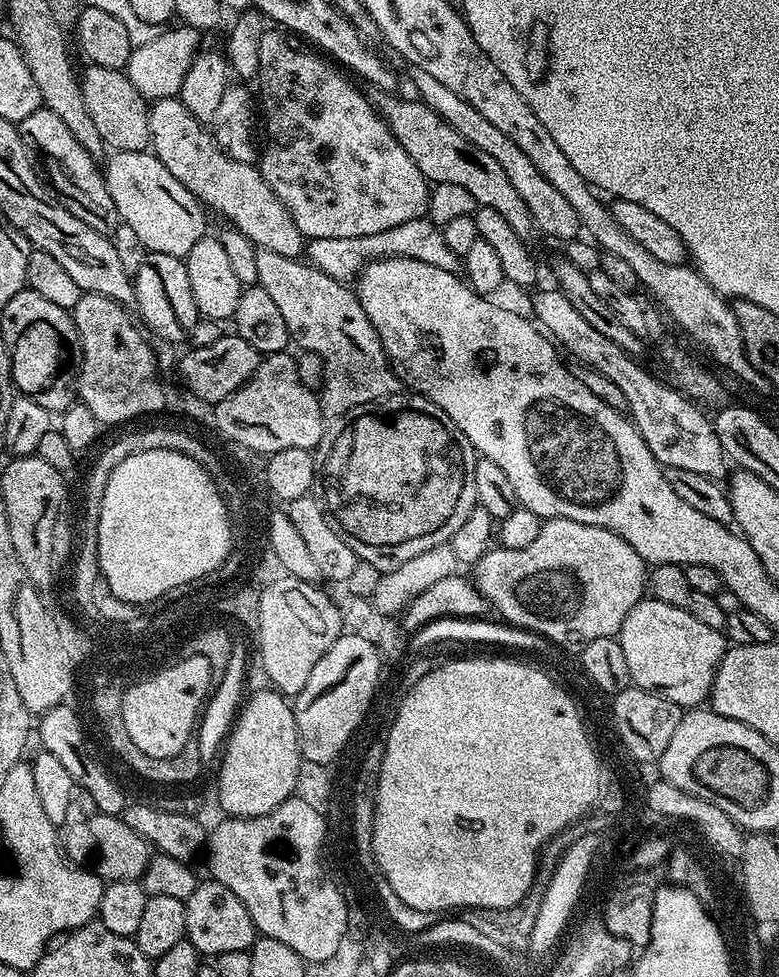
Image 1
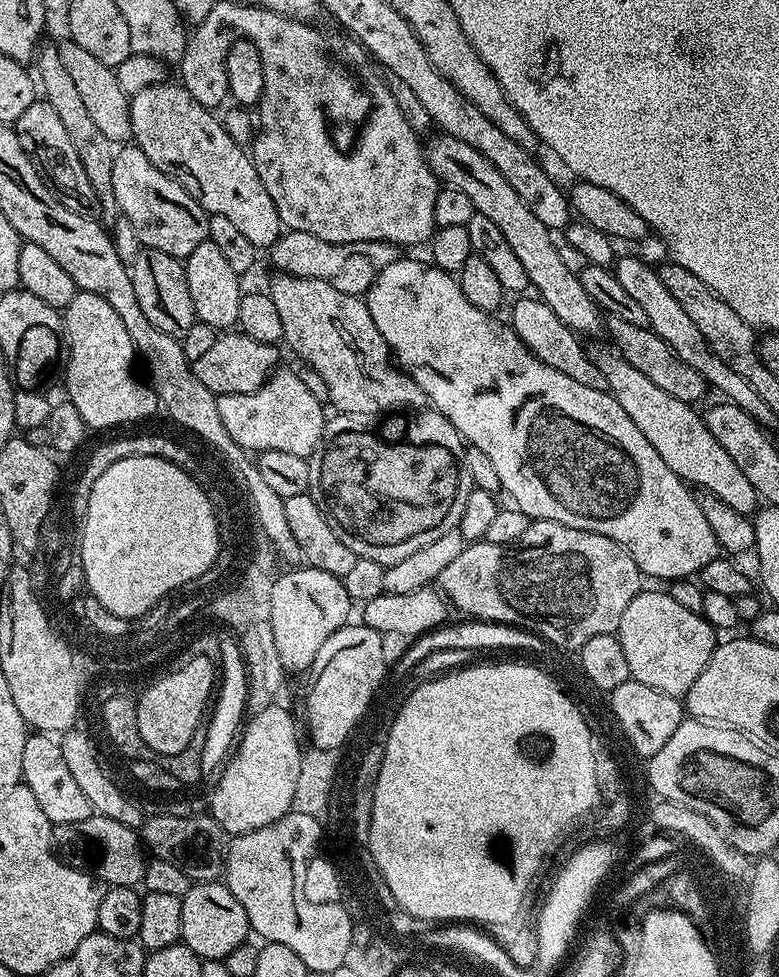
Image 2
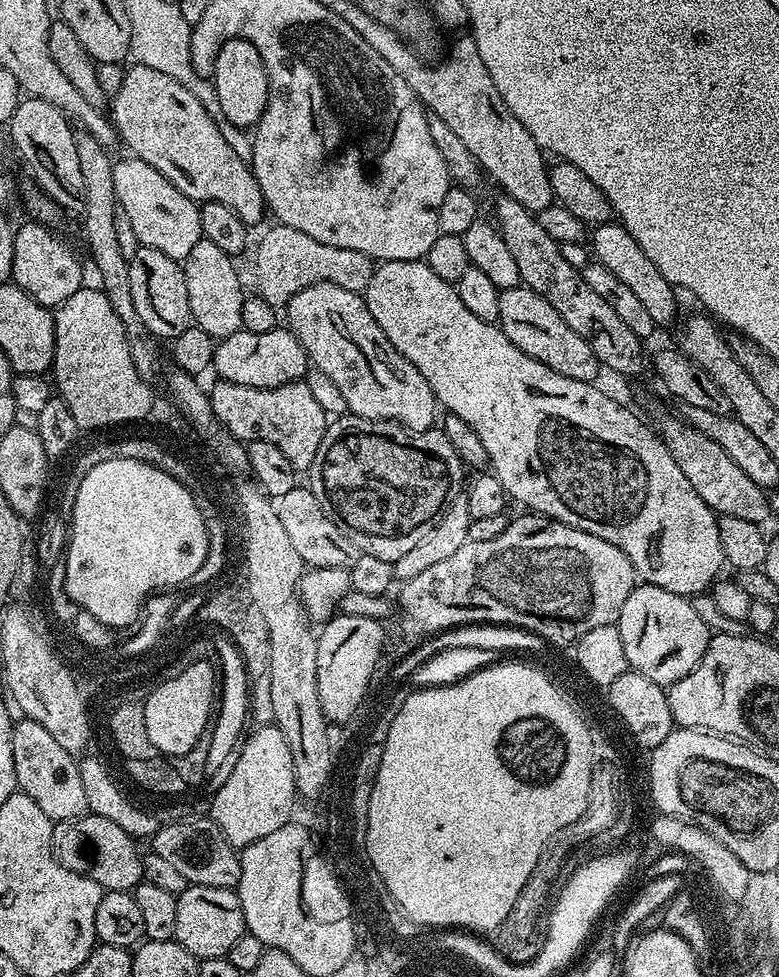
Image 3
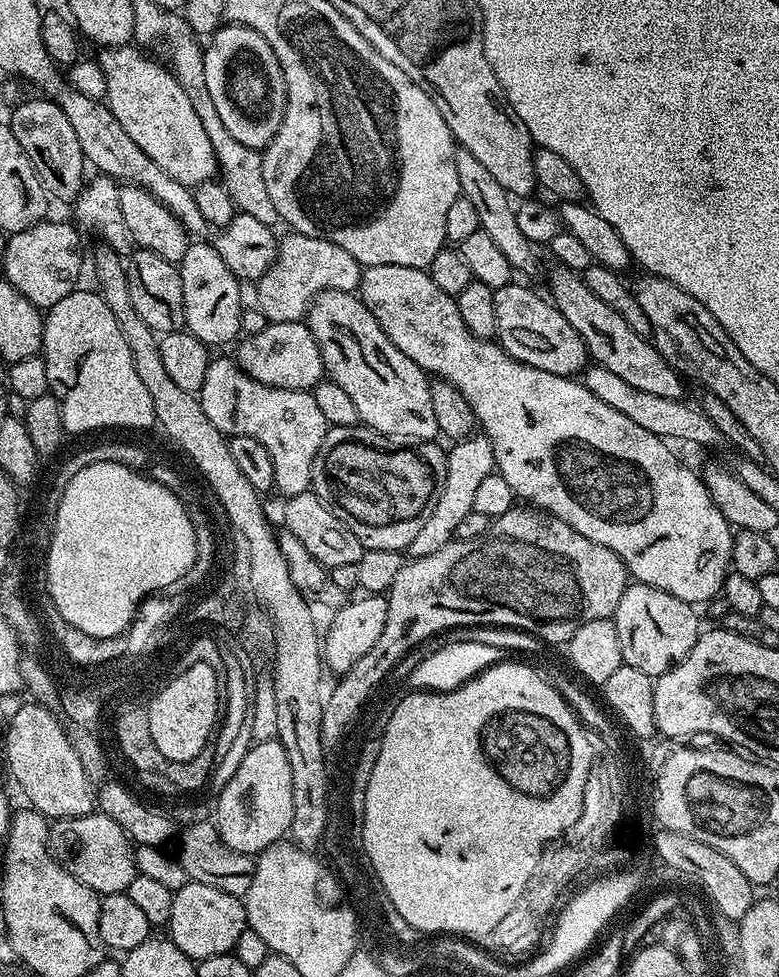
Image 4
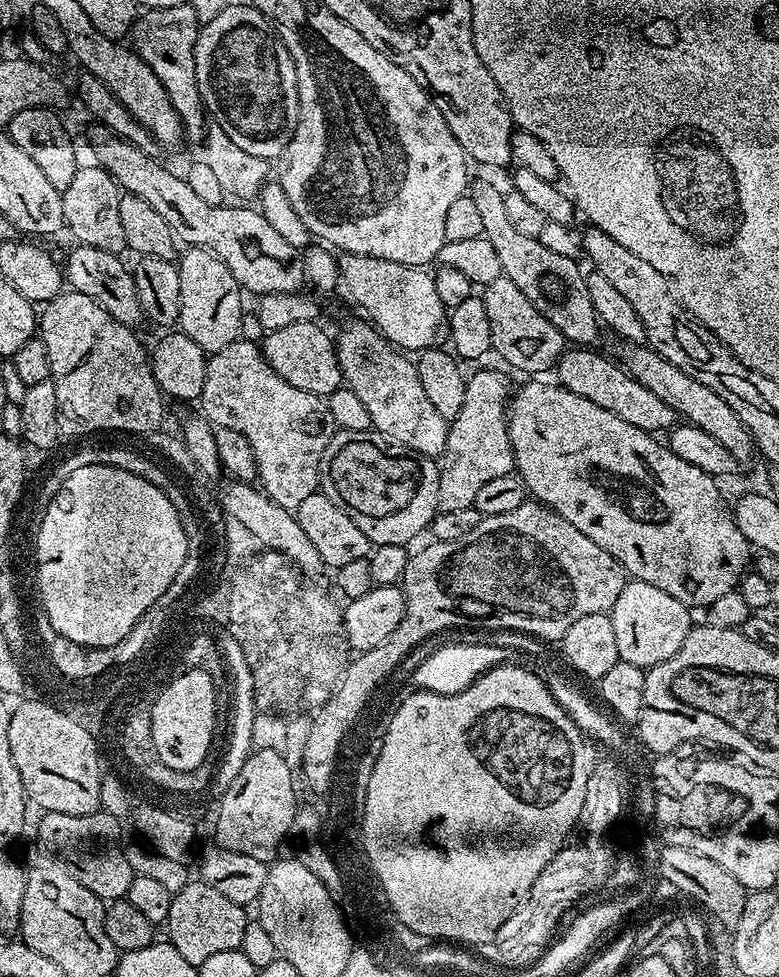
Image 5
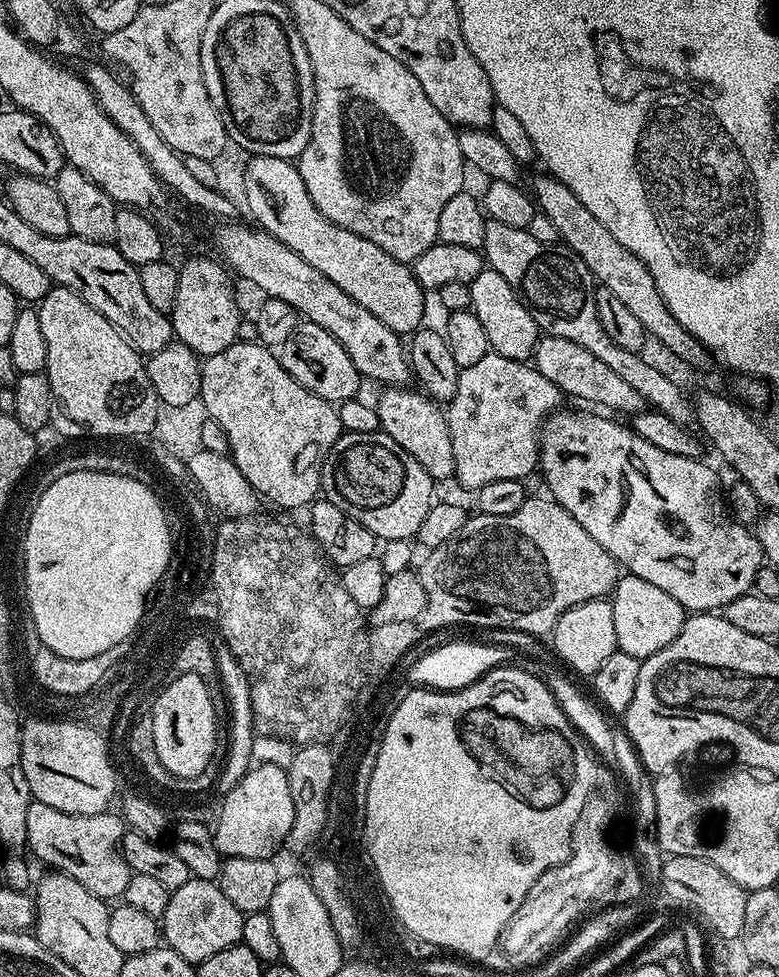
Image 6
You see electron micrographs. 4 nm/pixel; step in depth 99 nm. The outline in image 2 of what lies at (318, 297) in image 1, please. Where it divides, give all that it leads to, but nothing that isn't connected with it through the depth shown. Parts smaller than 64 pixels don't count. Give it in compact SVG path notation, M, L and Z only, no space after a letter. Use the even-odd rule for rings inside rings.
M287 274L273 275L272 285L266 288L267 294L274 302L274 306L278 309L282 321L282 330L284 331L283 343L289 344L298 355L304 359L303 363L309 368L318 370L318 374L322 374L322 382L326 382L326 390L328 391L328 400L330 404L336 407L337 413L343 414L349 412L361 418L367 418L371 412L388 412L391 408L412 408L411 410L420 410L425 407L426 397L424 392L418 386L418 382L414 382L414 378L407 376L398 367L393 354L388 349L386 338L382 338L382 334L378 334L378 326L374 326L374 318L370 318L370 310L367 303L361 297L351 296L350 294L342 294L342 290L334 290L334 286L330 286L330 282L322 282L314 278L298 278L297 276L290 276Z

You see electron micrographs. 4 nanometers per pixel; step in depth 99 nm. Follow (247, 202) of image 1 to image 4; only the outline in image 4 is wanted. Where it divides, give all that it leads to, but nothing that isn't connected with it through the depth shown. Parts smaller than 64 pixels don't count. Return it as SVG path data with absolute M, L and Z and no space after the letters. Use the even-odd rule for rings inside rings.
M125 46L105 48L99 53L102 74L106 74L108 109L118 118L122 130L126 130L134 143L152 161L158 162L170 178L178 178L178 182L190 189L209 183L218 172L216 155L194 111L194 102L186 98L186 90L178 86L169 69L144 52L147 51L136 46Z

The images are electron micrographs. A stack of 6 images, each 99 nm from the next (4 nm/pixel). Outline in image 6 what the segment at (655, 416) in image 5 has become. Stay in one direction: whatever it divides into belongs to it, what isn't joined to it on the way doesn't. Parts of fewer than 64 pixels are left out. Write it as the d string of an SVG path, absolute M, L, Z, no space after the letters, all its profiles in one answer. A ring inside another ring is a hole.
M541 335L539 342L536 343L534 366L540 371L542 378L554 382L554 386L558 386L558 390L565 397L573 396L576 400L585 400L588 403L585 405L588 406L601 404L602 407L609 408L604 410L612 414L620 414L616 412L635 414L645 411L646 405L642 394L638 394L634 386L630 386L623 378L618 378L618 374L614 374L614 370L610 370L610 366L606 366L602 358L594 358L590 350L570 342L570 338Z

